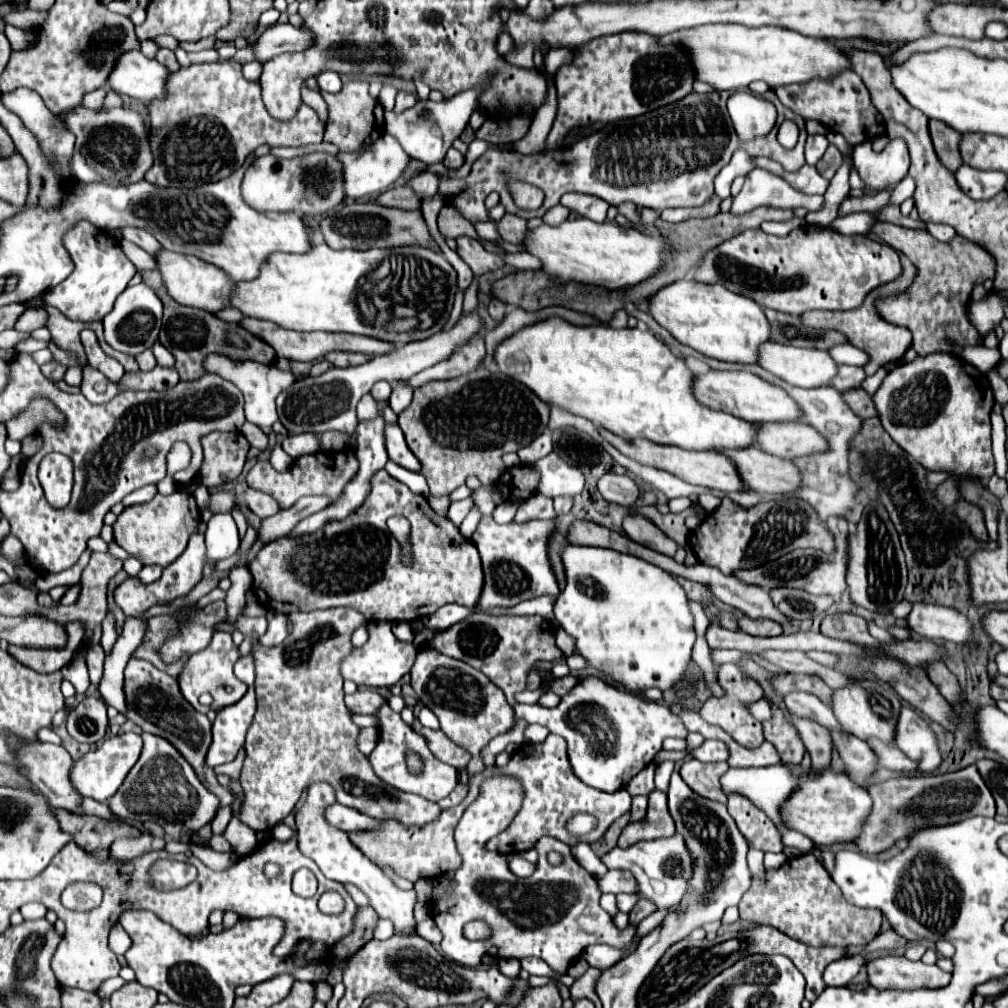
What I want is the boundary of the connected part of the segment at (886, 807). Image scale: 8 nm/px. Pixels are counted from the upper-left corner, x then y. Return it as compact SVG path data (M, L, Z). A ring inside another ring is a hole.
M975 766L939 776L899 776L867 788L873 798L873 812L855 842L861 852L877 854L899 838L925 826L945 826L969 816L995 816L995 800Z

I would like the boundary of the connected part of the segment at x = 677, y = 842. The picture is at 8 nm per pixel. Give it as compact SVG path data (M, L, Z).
M675 834L671 838L637 842L635 846L627 848L627 850L621 850L617 846L609 854L603 856L603 862L605 862L607 868L621 866L621 868L629 870L639 884L639 892L645 898L653 900L657 904L657 908L669 908L669 906L681 902L681 898L683 898L683 894L687 892L687 886L689 886L691 870L695 866L695 860L691 858L691 852L687 850L687 846L683 846L683 836L681 834Z

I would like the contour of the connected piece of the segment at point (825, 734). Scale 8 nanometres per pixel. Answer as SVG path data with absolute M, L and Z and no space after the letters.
M791 716L791 718L799 730L799 736L801 736L807 752L811 754L811 770L815 774L819 774L821 770L827 770L831 766L831 752L833 752L829 730L811 720L795 718L795 716Z

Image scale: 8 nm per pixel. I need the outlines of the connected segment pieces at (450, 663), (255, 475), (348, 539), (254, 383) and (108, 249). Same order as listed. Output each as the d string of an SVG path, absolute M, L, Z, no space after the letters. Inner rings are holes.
M425 650L417 656L415 666L411 668L411 686L417 698L431 708L431 712L439 718L441 730L459 746L473 754L467 764L467 774L477 774L483 770L483 762L479 758L481 748L495 736L509 732L515 726L515 712L505 700L503 690L499 690L485 674L459 662L455 658L447 658L437 654L435 650Z
M341 450L341 452L317 452L317 454L307 454L301 456L299 460L293 460L287 472L277 472L269 460L259 460L249 472L247 472L247 486L256 490L263 490L271 494L281 509L289 508L301 498L301 496L311 496L311 494L329 494L339 496L341 488L353 478L357 472L359 462L351 450Z
M379 470L371 480L371 494L365 504L355 510L347 520L329 522L319 532L301 536L301 538L277 538L263 546L257 556L251 560L249 570L255 578L255 596L269 610L293 612L293 610L319 610L347 606L361 612L369 622L371 620L419 620L439 606L449 602L461 606L475 606L483 586L483 572L477 548L467 540L459 528L447 518L431 510L425 496L411 492L407 486L401 486L399 480L391 478L385 470ZM393 514L403 514L411 522L409 542L413 548L413 562L403 562L403 550L399 540L389 532L385 520Z
M211 354L205 360L205 368L207 372L219 374L221 378L235 382L235 386L243 392L245 396L245 408L247 408L247 420L257 424L259 428L271 428L277 422L277 410L275 410L275 398L279 394L279 390L285 390L285 382L289 382L289 386L295 382L295 376L291 372L283 372L277 366L263 366L259 362L231 362L225 356L217 356Z
M79 220L79 222L75 222L75 228L71 228L63 236L63 244L75 264L75 270L65 282L57 284L55 288L51 288L49 292L45 292L41 296L41 304L39 304L41 308L47 308L47 306L59 308L67 318L81 320L81 322L103 320L105 314L109 314L113 310L117 296L127 288L127 284L135 276L137 268L123 254L115 237L101 232L103 230L97 228L95 224L91 224L87 220Z

